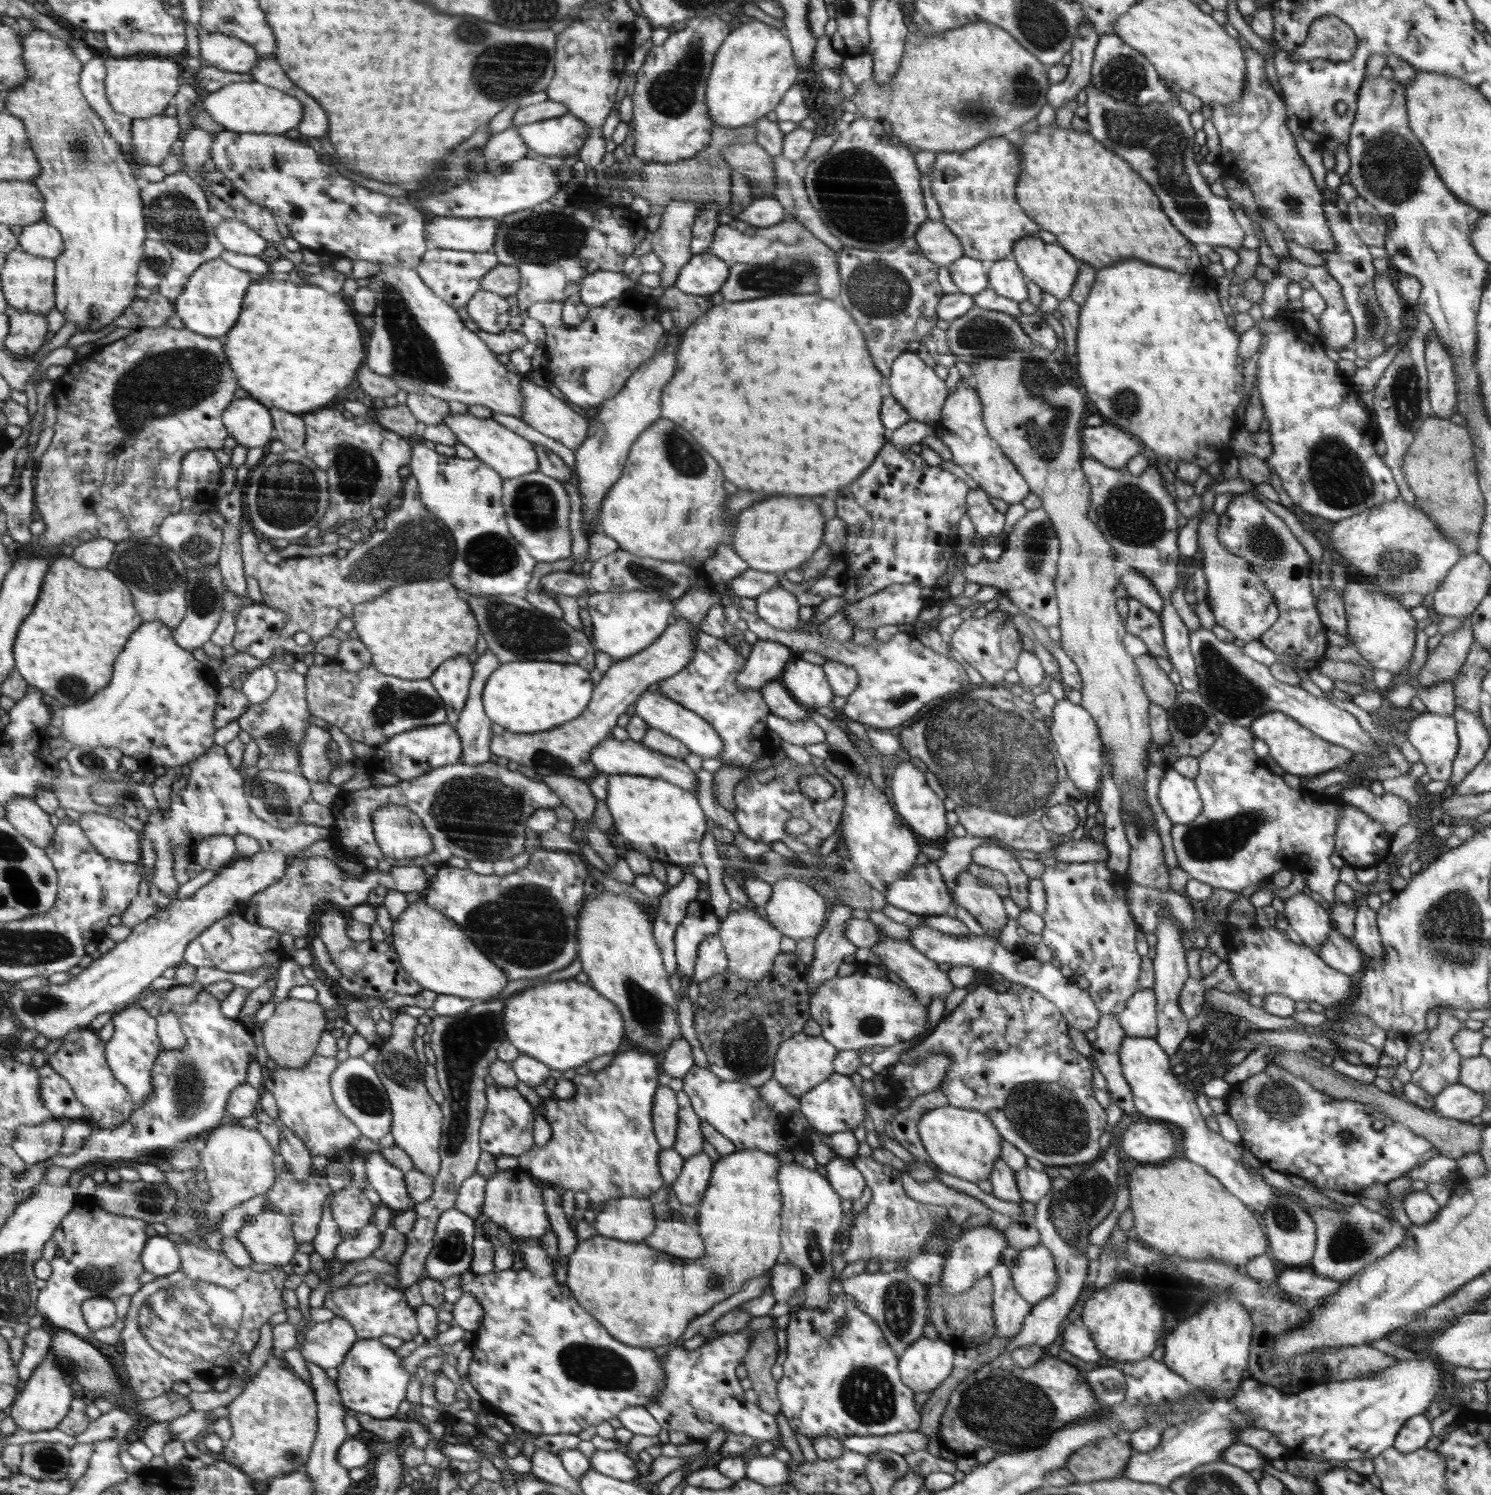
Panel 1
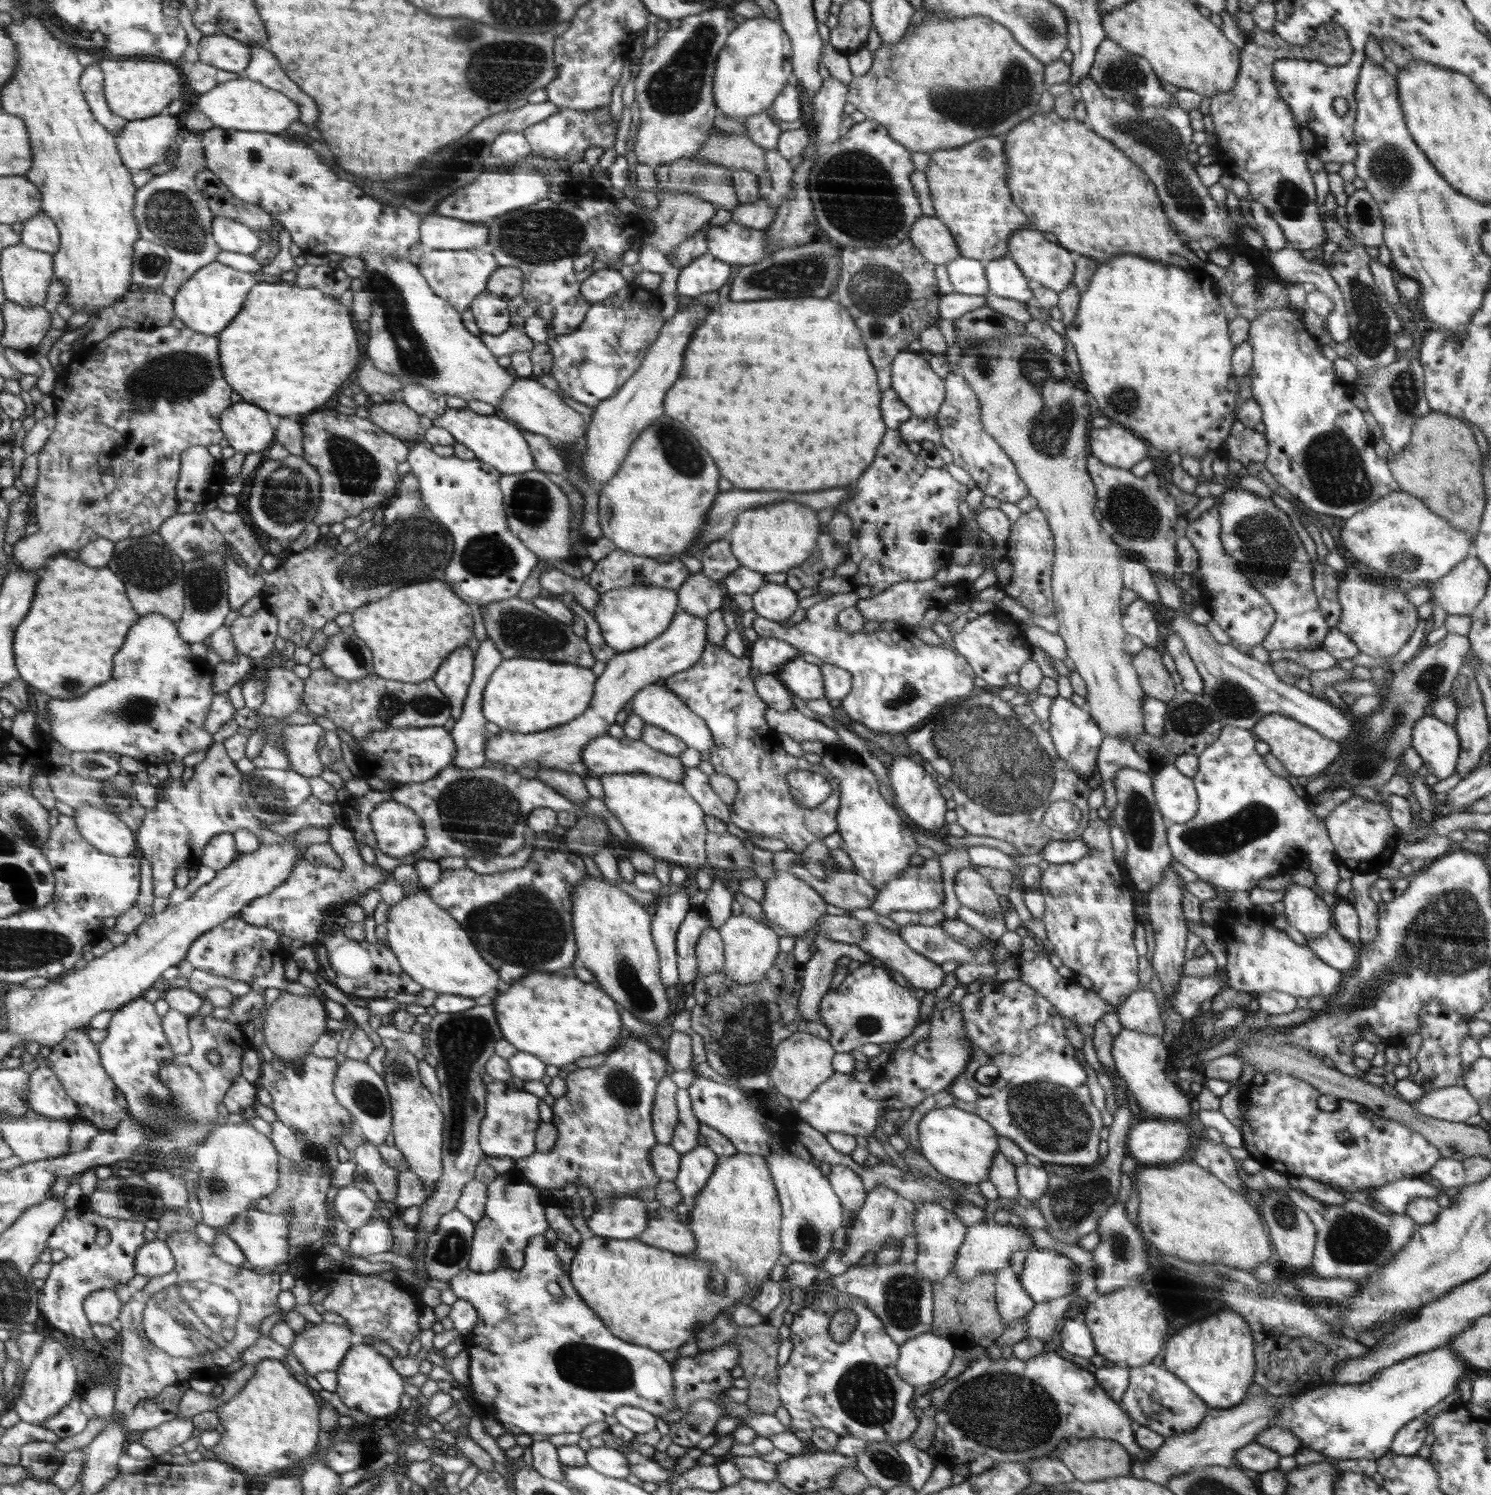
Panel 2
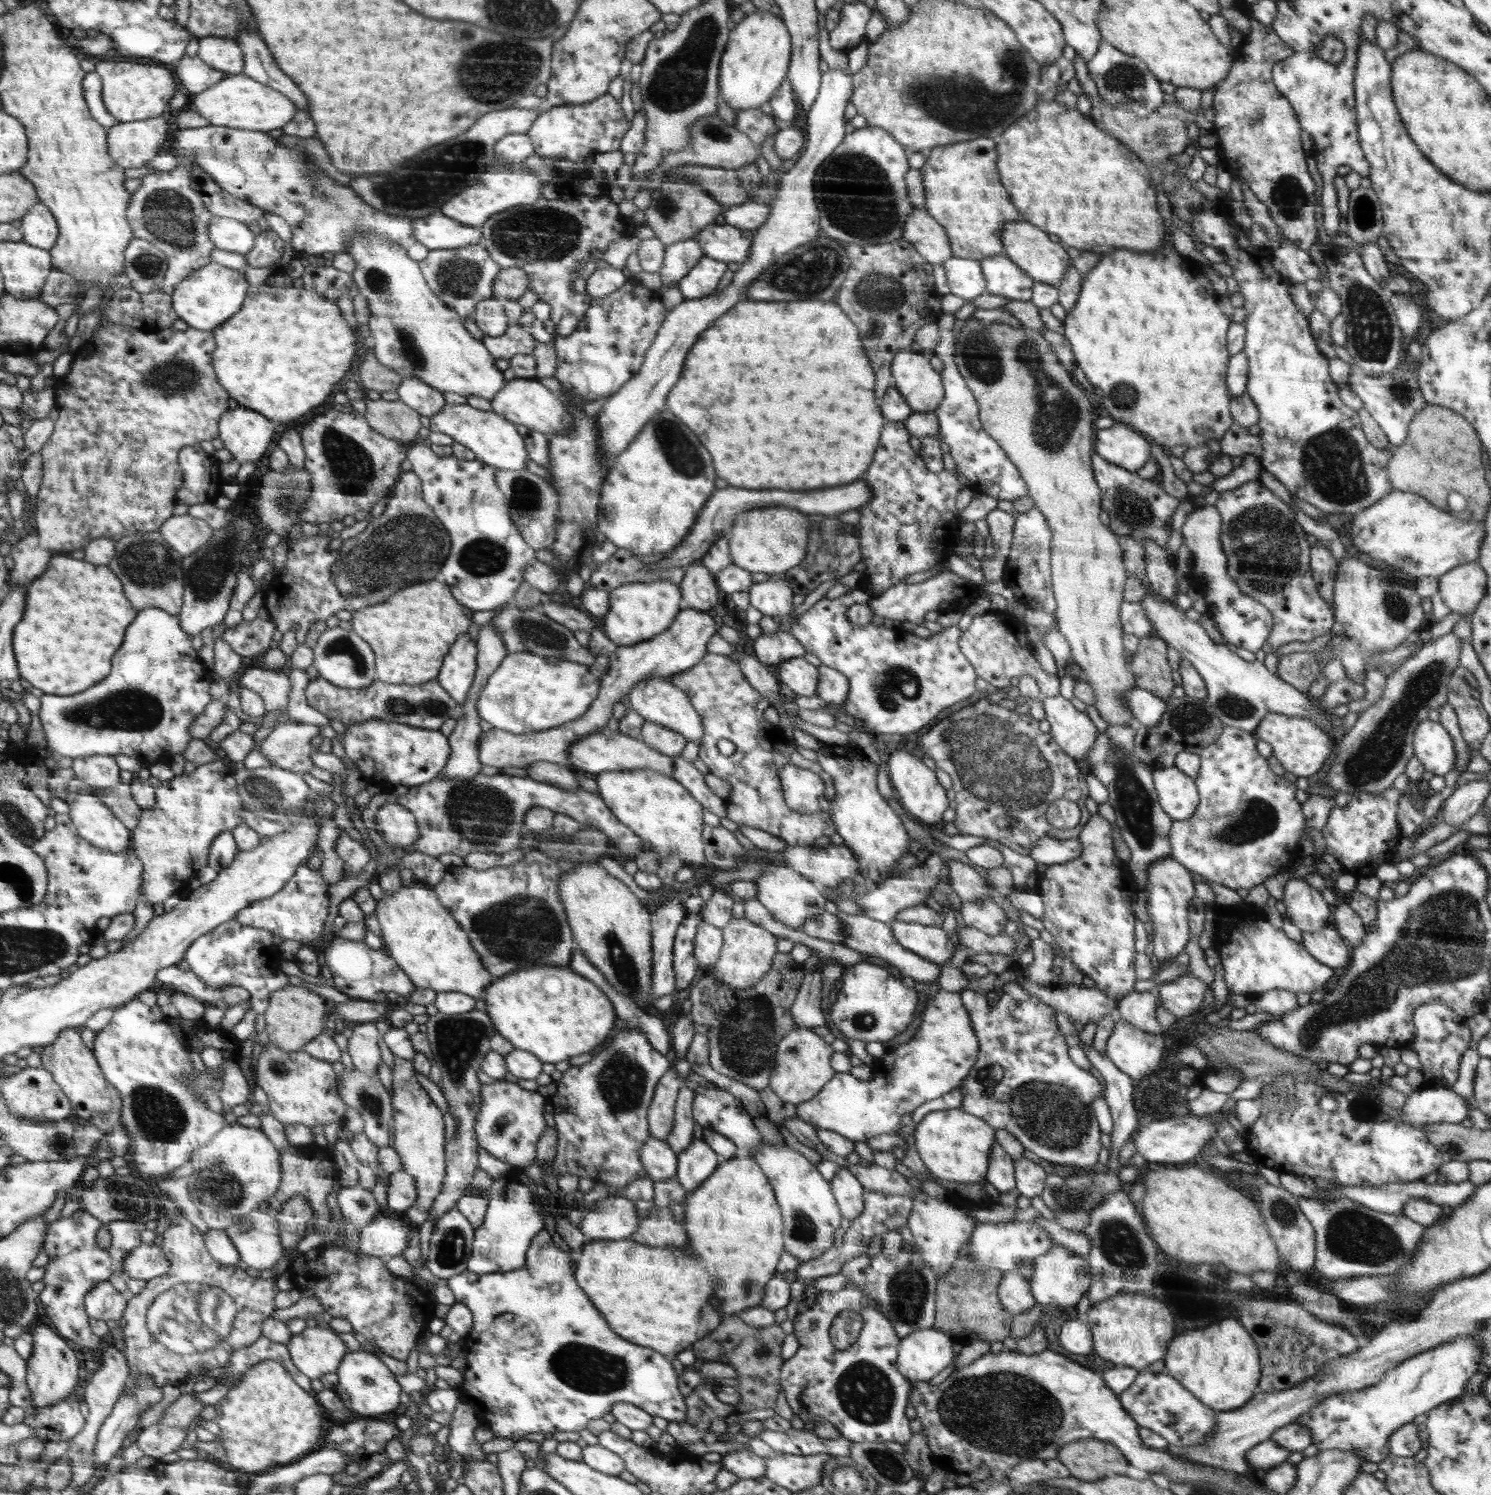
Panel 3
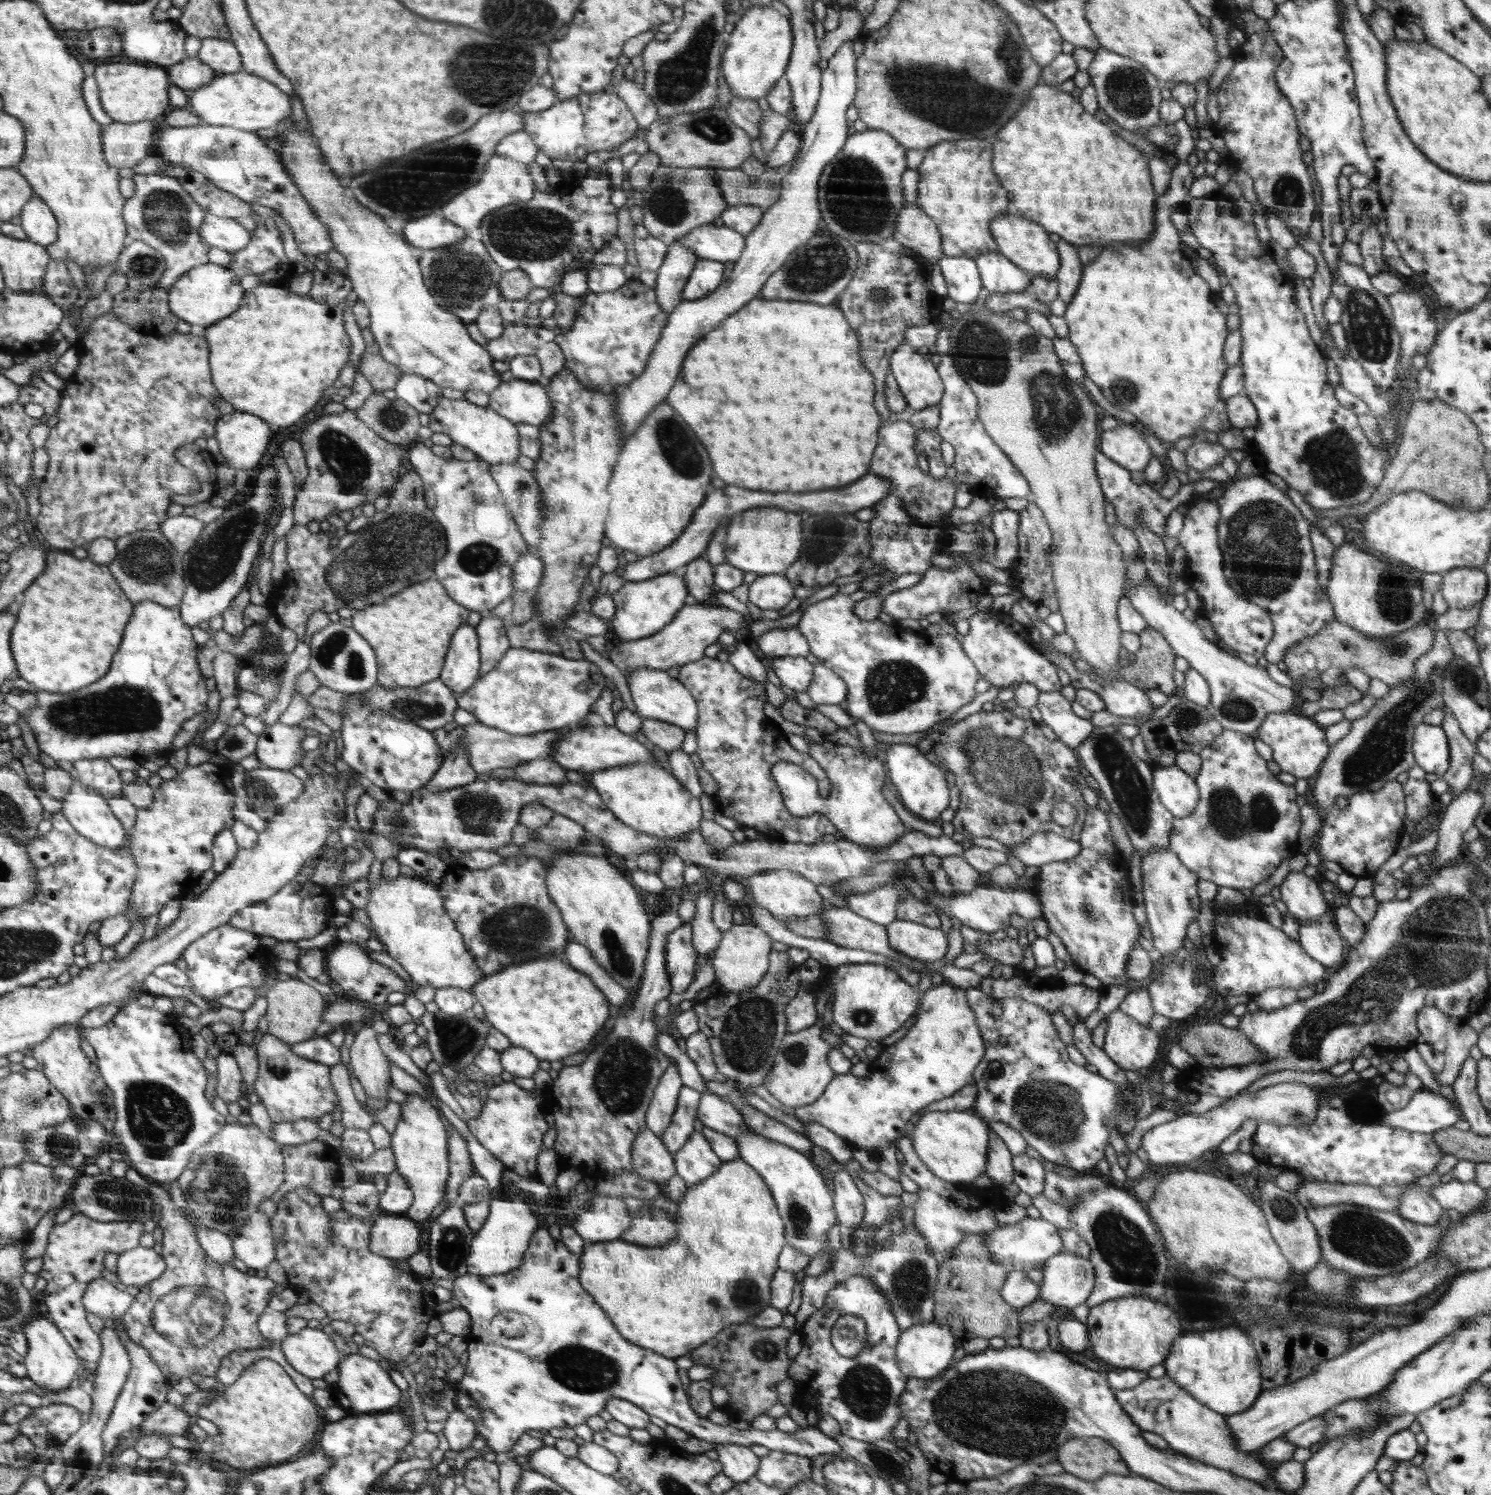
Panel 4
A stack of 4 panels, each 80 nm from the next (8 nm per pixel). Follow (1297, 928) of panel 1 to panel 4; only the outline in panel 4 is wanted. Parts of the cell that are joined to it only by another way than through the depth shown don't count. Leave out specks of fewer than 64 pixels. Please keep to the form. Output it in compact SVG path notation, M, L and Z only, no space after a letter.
M1298 871L1288 873L1279 886L1281 900L1286 904L1288 913L1297 921L1314 922L1321 918L1326 912L1327 901L1322 895L1323 891L1319 887L1316 878L1308 877L1304 872Z

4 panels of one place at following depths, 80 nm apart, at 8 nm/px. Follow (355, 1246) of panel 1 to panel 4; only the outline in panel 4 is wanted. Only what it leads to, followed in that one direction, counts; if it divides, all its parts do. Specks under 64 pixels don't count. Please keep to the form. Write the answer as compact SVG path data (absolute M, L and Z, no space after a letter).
M379 1213L370 1232L370 1247L374 1253L394 1260L407 1261L420 1248L421 1231L407 1217Z

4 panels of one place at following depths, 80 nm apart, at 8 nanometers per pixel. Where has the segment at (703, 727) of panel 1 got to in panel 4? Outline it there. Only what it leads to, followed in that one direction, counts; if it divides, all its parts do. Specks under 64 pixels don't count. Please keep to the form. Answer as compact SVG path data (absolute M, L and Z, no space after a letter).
M641 668L632 670L626 676L632 700L636 706L636 713L644 719L655 719L662 722L674 724L685 732L696 731L697 724L697 701L693 698L690 690L686 689L680 681L670 678L664 670L652 670Z

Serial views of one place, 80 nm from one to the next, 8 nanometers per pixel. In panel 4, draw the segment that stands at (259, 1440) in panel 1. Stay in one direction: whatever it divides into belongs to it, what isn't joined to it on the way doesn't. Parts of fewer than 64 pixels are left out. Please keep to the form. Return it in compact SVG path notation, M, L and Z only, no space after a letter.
M266 1358L246 1368L234 1384L225 1387L218 1399L200 1406L197 1415L219 1428L218 1435L198 1441L197 1450L244 1470L264 1469L284 1460L294 1461L294 1456L312 1444L320 1424L314 1402L294 1384L282 1365Z

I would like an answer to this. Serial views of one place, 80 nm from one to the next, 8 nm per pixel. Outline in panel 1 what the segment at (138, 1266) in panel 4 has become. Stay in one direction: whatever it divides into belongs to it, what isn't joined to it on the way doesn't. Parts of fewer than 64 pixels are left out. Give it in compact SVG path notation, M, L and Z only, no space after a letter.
M157 1235L145 1244L141 1256L146 1272L156 1277L172 1275L180 1270L182 1259L177 1246L165 1236Z

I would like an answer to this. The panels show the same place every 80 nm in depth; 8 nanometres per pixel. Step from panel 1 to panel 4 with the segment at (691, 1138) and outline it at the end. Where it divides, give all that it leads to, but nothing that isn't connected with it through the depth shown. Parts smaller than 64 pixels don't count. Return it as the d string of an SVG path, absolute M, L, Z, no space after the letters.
M689 1086L681 1088L673 1120L671 1120L669 1128L660 1136L671 1154L680 1151L689 1142L688 1138L692 1135L692 1124L696 1122L696 1108L700 1104L701 1096L702 1093L697 1089Z

